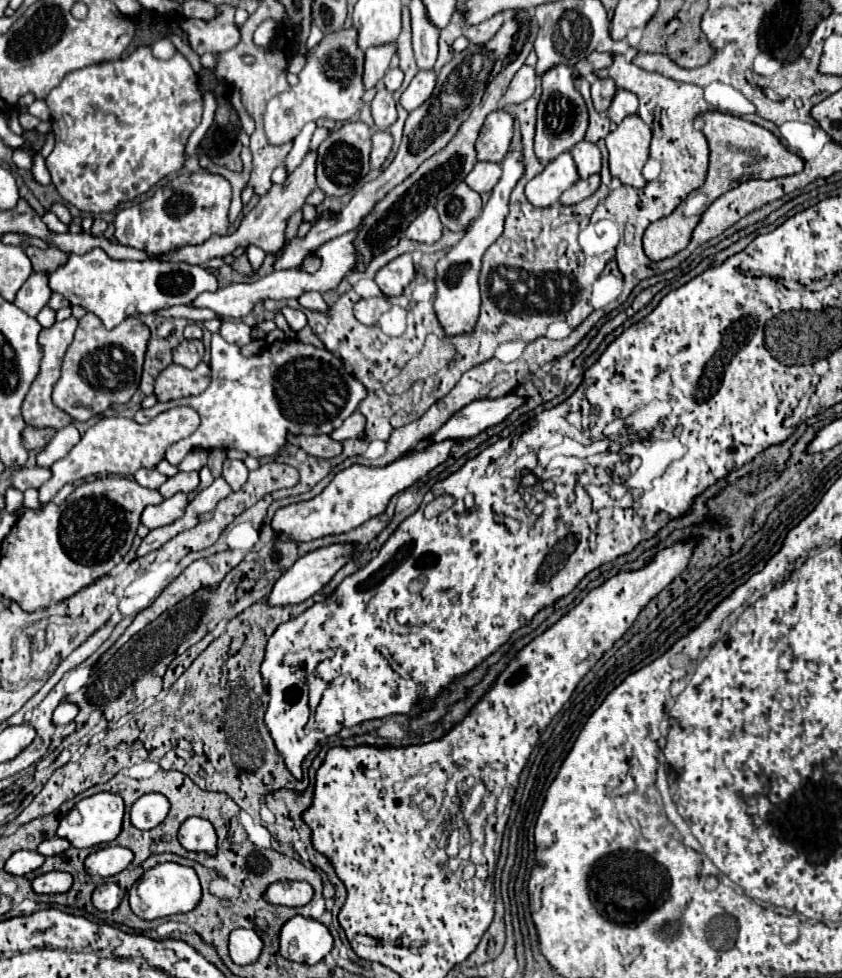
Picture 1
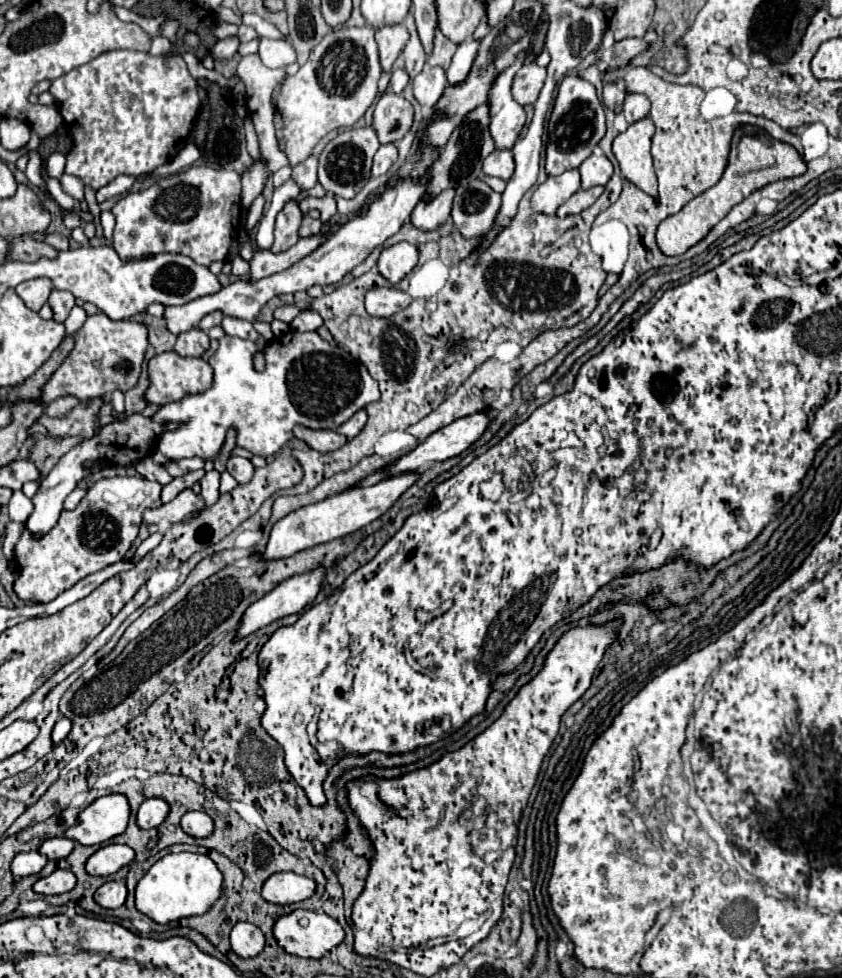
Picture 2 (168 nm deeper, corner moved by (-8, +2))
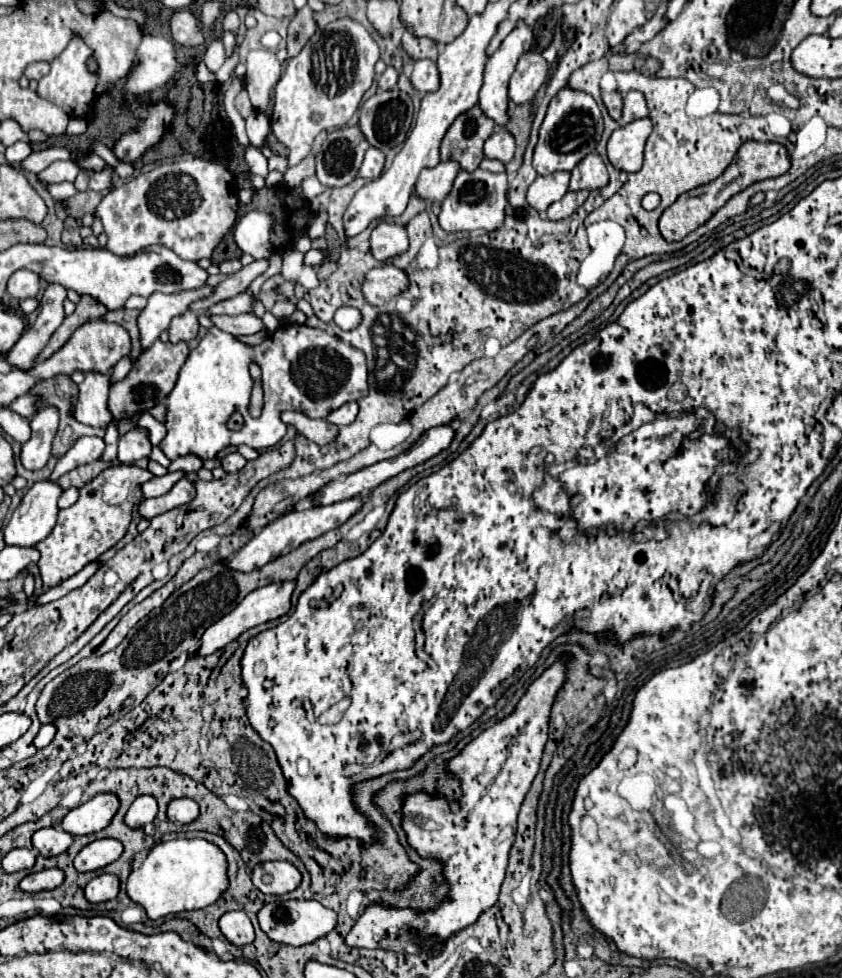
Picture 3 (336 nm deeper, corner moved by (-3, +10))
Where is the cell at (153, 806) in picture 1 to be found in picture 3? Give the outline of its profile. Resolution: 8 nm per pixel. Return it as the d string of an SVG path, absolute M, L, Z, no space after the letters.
M139 796L127 810L125 824L131 828L141 828L147 822L153 822L155 816L157 816L157 800L153 800L153 796Z

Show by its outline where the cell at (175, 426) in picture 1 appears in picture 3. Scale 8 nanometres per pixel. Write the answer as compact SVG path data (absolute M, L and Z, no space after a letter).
M53 480L35 482L15 508L5 528L5 542L15 546L35 546L47 538L57 522L57 500L63 488Z

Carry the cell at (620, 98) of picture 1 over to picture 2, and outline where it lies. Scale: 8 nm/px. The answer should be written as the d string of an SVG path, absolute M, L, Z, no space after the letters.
M628 94L624 100L624 116L628 124L634 124L648 116L650 112L650 100L644 94Z

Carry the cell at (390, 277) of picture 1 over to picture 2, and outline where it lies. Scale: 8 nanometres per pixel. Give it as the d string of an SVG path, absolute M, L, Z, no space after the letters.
M398 242L382 250L378 258L378 270L386 280L398 284L406 274L412 272L416 262L418 262L418 248L410 242Z

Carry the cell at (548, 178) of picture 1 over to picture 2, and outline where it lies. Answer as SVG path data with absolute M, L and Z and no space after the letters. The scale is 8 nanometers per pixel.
M570 170L560 176L548 176L548 180L532 194L532 210L540 214L554 214L578 190L578 170Z

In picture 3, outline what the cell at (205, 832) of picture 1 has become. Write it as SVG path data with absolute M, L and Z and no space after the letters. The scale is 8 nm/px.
M177 798L167 808L167 818L177 824L191 824L193 820L197 820L197 816L199 816L197 802L189 798Z

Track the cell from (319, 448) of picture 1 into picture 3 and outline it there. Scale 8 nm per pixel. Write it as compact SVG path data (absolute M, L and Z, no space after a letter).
M283 412L281 420L285 424L291 424L297 428L299 434L303 434L305 438L309 438L315 444L329 444L335 440L339 428L329 424L327 420L313 420L309 416L305 416L303 412Z

